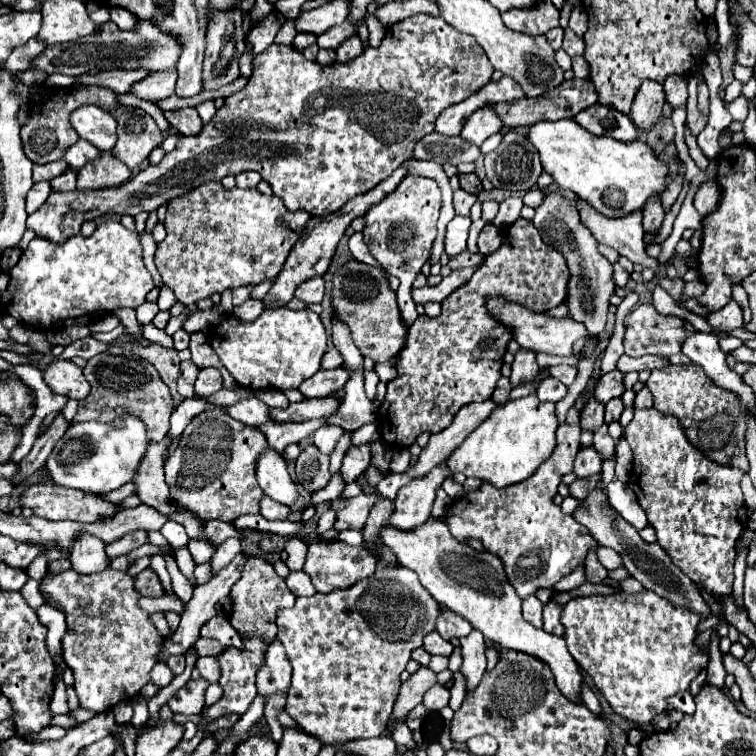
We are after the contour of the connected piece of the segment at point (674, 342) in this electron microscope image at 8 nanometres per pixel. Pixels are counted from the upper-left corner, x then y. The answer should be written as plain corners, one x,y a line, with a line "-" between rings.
640,304
636,306
626,320
626,336
624,336
624,352
628,356
646,356
646,354
660,354
672,356
682,354
682,342
688,334
694,334
696,328
678,316
664,316
660,314
654,304

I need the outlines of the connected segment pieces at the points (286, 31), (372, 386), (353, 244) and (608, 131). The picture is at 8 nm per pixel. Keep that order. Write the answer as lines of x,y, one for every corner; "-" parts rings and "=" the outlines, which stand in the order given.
286,20
282,24
282,28
278,30
274,42
276,44
292,44
292,40
294,40
294,22
292,20
=
366,372
366,394
368,394
368,398
372,402
376,402
376,398
378,398
378,392
376,392
376,384
378,382
380,380
378,380
378,376
374,372
=
354,232
354,234
350,236
348,248
350,248
350,252
352,252
352,256
354,256
356,260
366,262
366,264
370,264
370,266
376,266
376,264
378,264
378,262
372,258
372,254
368,252
368,246
366,246
366,242
364,242
364,238
362,238
362,232
=
594,104
580,114
574,116
586,130
596,136
610,136
620,142
634,142
638,140
638,130
628,114
614,110
612,106

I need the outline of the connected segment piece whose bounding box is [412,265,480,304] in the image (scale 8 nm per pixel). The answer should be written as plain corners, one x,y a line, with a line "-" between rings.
468,267
464,269
454,270
450,275
444,277
437,286
424,286
424,288
412,288
412,298
416,304
424,304
424,302
442,302
456,288
465,284
472,274
480,267

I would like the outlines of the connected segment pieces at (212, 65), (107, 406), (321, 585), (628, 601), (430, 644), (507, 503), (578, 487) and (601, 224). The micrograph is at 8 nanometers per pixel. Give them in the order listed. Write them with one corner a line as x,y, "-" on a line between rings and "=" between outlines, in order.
240,10
212,14
212,18
208,22
208,32
206,32
206,56
204,56
204,66
202,66
204,90
218,90
218,88
234,82
240,76
238,62
246,50
244,38
246,38
246,34
242,30
242,12
=
114,346
106,352
90,358
88,364
84,366
84,376
88,378
92,392
88,398
84,398
80,402
78,412
72,420
74,424
84,422
84,420
112,422
124,410
144,422
150,442
160,442
168,434
174,402
170,396
170,388
162,382
158,370
150,362
142,360
140,356
136,356
124,348
=
340,540
332,542
314,542
308,546
308,556
304,570
310,574
312,584
318,592
332,592
338,588
348,588
362,578
368,578
376,568
376,558
364,546
350,546
=
618,590
610,596
574,598
566,604
562,612
562,624
566,626
564,638
574,660
580,664
582,670
592,676
594,684
606,696
612,710
636,722
648,734
654,732
652,720
656,718
656,714
664,714
666,698
686,690
690,682
698,676
698,672
708,664
708,652
698,650
698,646
692,644
698,634
698,622
700,618
694,612
674,606
650,590
634,596
=
432,630
432,634
428,634
428,636
424,636
422,648
428,654
440,654
440,656
450,656
454,650
454,646
448,640
440,638
440,634
436,634
436,630
=
562,424
556,430
556,450
530,478
506,488
482,484
474,496
466,494
456,500
456,510
452,506
448,514
434,518
448,524
452,534
476,538
488,552
500,556
502,562
508,564
508,578
520,598
534,594
538,588
552,588
578,566
584,566
590,550
596,552
600,548
580,522
562,514
560,506
552,502
554,486
560,484
564,474
572,472
576,452
580,450
580,432
578,424
=
592,476
592,478
584,478
584,480
576,480
570,484
570,496
578,498
578,500
584,500
598,484
600,476
=
580,200
578,204
576,204
576,208
580,210
580,218
582,218
582,222
590,228
590,232
594,234
594,238
600,242
600,244
606,244
606,246
610,246
610,248
614,248
620,256
626,256
630,262
634,262
634,264
640,264
642,268
650,268
650,270
654,270
654,274
656,274
656,278
658,278
658,286
660,288
664,288
672,298
674,298
674,302
678,304
678,306
682,306
682,308
686,308
686,310
690,310
690,312
694,312
694,314
702,314
702,316
706,316
708,314
708,310
704,310
702,306
698,306
698,300
696,298
684,298
684,286
686,286
686,282
682,280
682,278
668,278
666,276
666,268
656,260
656,258
650,258
648,254
646,254
646,244
644,244
644,240
642,240
642,236
644,236
644,228
642,228
642,212
640,214
626,214
624,218
606,218
606,216
602,216
600,212
596,212
588,202
584,202
584,200

